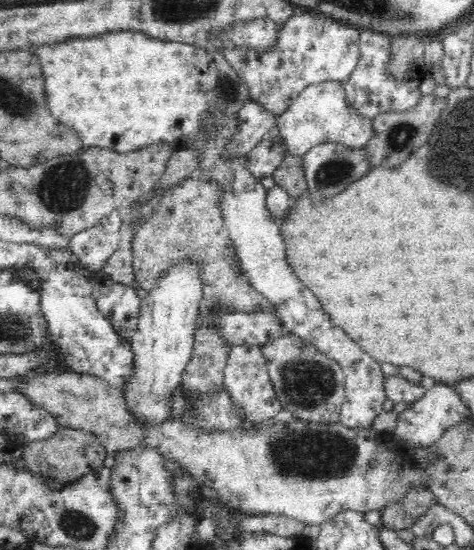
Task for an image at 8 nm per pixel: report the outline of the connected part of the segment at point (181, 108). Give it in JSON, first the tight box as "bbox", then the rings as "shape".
{"bbox":[35,30,250,153],"shape":[[[121,30],[97,36],[72,35],[59,41],[45,41],[35,49],[43,72],[43,95],[51,115],[76,134],[79,150],[103,147],[121,153],[151,145],[153,141],[173,141],[174,147],[184,147],[199,139],[199,119],[204,107],[214,97],[222,109],[235,113],[250,97],[247,85],[233,72],[219,51],[160,40],[142,32]]]}

